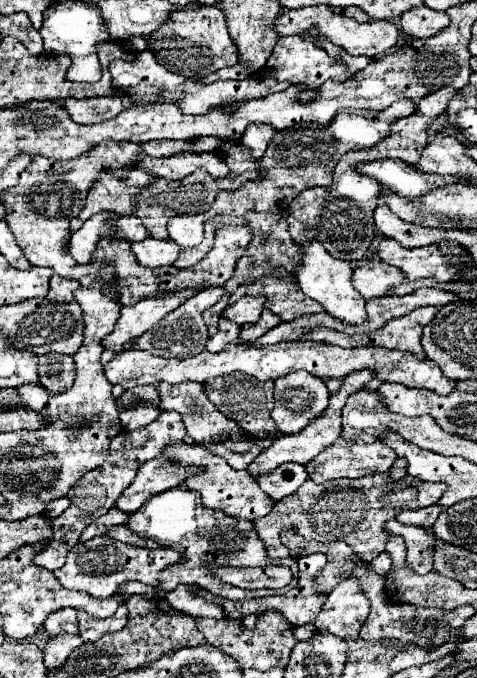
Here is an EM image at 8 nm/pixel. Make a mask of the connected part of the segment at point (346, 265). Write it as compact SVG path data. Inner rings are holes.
M312 242L308 248L302 250L302 264L300 268L296 268L296 276L298 276L298 286L300 290L316 300L324 312L328 312L332 318L344 322L344 324L362 324L366 322L366 300L360 296L360 292L356 292L356 288L352 288L352 268L350 262L344 260L336 260L332 256L328 256L328 252L324 252L324 246Z

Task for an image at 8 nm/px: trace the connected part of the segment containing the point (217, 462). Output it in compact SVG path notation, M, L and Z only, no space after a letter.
M180 442L180 444L172 444L172 446L164 448L164 452L172 452L172 456L176 456L176 460L180 460L180 464L200 464L204 468L202 474L186 480L186 486L192 492L198 492L202 496L204 506L208 506L212 510L228 512L228 516L236 516L238 520L258 520L272 510L274 500L266 492L262 492L258 482L252 480L252 476L248 476L246 470L230 468L224 458L212 454L208 448L204 448L200 444Z

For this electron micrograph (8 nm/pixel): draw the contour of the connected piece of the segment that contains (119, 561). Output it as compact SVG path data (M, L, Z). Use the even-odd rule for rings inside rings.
M106 534L96 536L88 542L76 544L68 552L66 564L60 570L54 571L54 576L68 590L82 590L82 592L88 592L94 598L108 598L116 592L116 588L124 580L140 580L144 584L158 586L160 584L158 574L164 568L184 560L184 556L136 556L134 550L138 550L138 548L134 548L130 544L124 544L124 542L118 542L118 540L112 540Z

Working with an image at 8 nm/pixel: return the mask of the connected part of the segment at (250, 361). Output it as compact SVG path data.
M304 340L304 342L280 342L274 346L264 346L264 348L250 348L246 344L236 344L236 346L228 346L224 352L218 354L210 354L210 352L202 352L200 356L194 358L186 358L186 360L166 360L166 358L156 358L150 352L140 352L136 350L124 350L120 354L116 354L106 366L106 378L110 380L110 384L120 384L122 388L128 388L128 384L136 386L136 384L156 384L156 382L168 382L168 384L180 384L186 380L192 382L206 382L208 378L214 376L226 376L232 372L244 372L250 374L258 380L276 380L280 376L286 376L290 372L296 370L306 370L308 374L316 376L316 378L346 378L352 372L358 370L372 370L374 376L382 382L396 382L402 384L406 388L426 388L432 390L440 396L448 396L454 388L456 388L456 380L450 380L442 374L442 370L438 368L436 362L432 360L420 360L416 356L412 356L410 352L402 352L402 350L384 350L384 348L340 348L334 344L326 344L326 342L312 342L312 340Z

